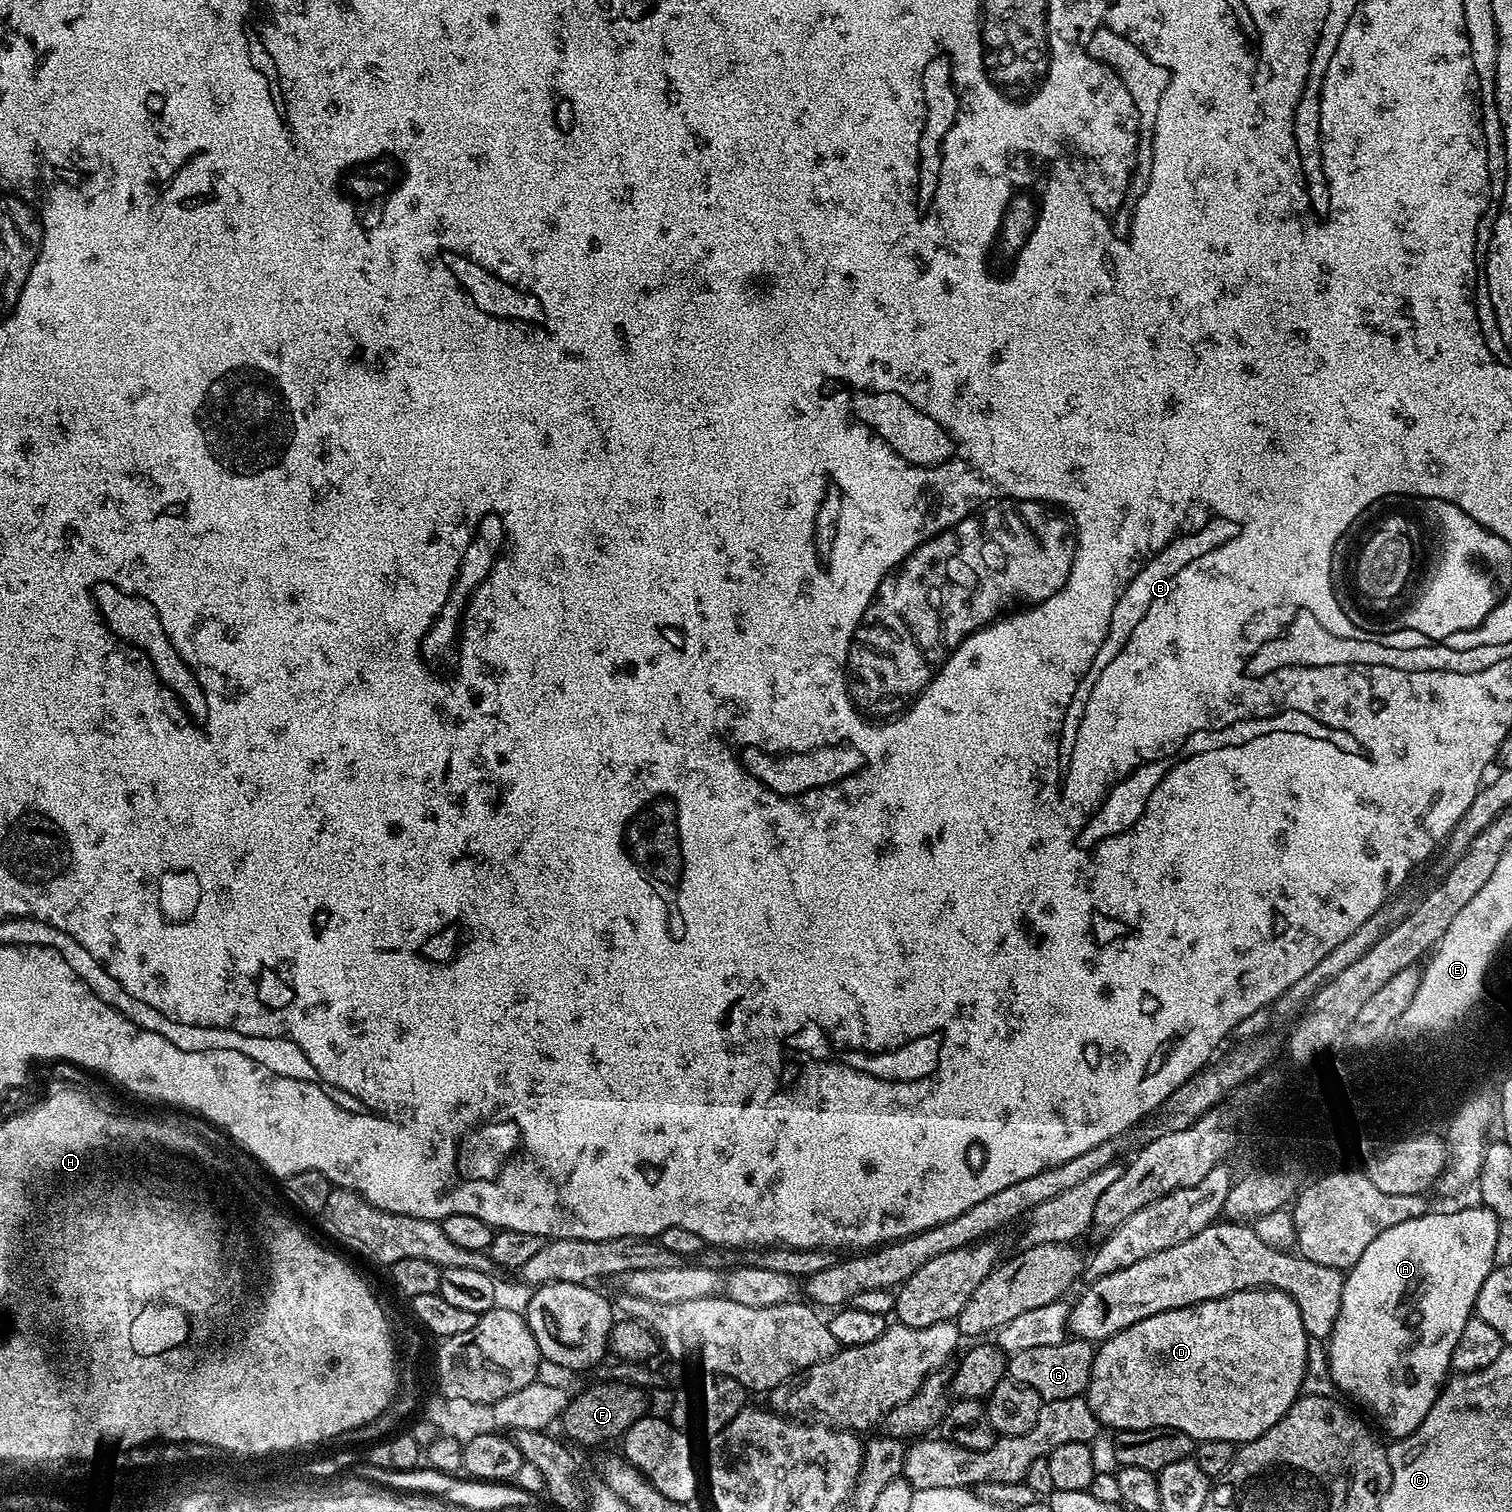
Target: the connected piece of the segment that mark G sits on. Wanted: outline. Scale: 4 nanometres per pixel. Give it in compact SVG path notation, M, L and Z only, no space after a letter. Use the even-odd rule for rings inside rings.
M1066 1338L1060 1346L1034 1346L1031 1350L1018 1350L1007 1357L1007 1379L1026 1386L1040 1395L1041 1401L1061 1400L1084 1396L1092 1377L1092 1364L1096 1352L1089 1341Z

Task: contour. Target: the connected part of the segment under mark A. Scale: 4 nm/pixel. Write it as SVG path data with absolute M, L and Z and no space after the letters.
M1475 1207L1460 1208L1457 1212L1429 1210L1422 1217L1411 1217L1408 1221L1399 1223L1398 1226L1391 1226L1384 1233L1380 1233L1378 1238L1370 1243L1370 1246L1366 1247L1366 1252L1362 1254L1362 1258L1359 1258L1357 1264L1352 1268L1347 1269L1344 1277L1344 1289L1342 1290L1337 1320L1333 1324L1332 1332L1326 1339L1326 1351L1332 1381L1335 1382L1341 1393L1344 1391L1353 1400L1353 1402L1351 1401L1353 1405L1361 1404L1392 1435L1392 1438L1414 1434L1414 1430L1418 1430L1418 1426L1422 1426L1426 1414L1430 1414L1430 1406L1434 1406L1434 1402L1440 1394L1440 1389L1444 1387L1446 1377L1452 1368L1454 1346L1458 1346L1458 1338L1462 1338L1462 1326L1466 1326L1466 1322L1473 1315L1482 1284L1494 1267L1492 1259L1496 1256L1496 1243L1500 1240L1502 1224L1488 1208Z

